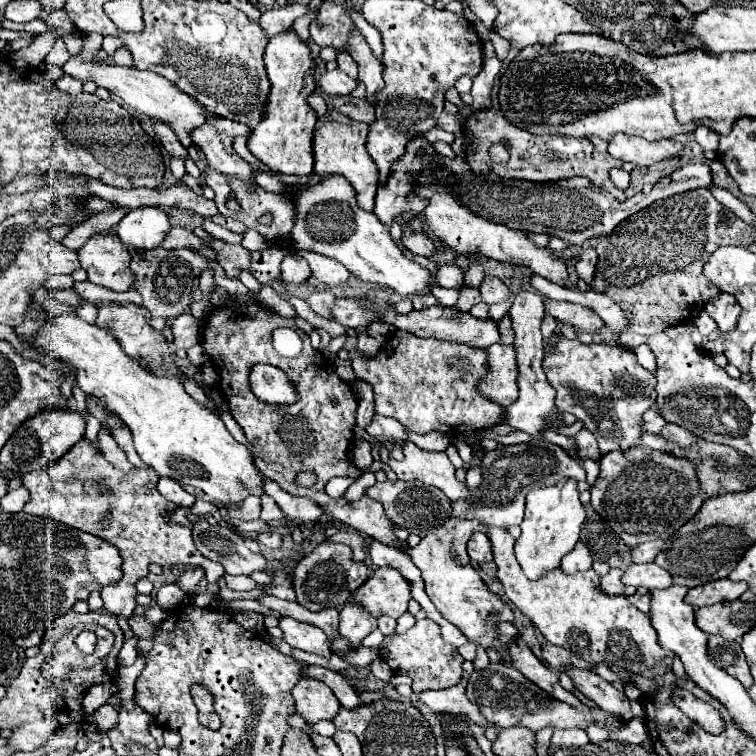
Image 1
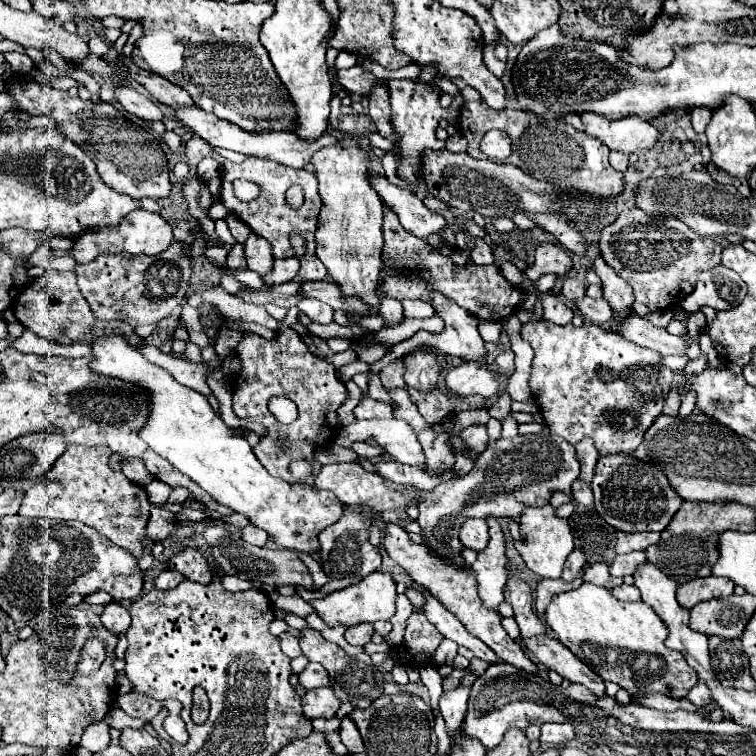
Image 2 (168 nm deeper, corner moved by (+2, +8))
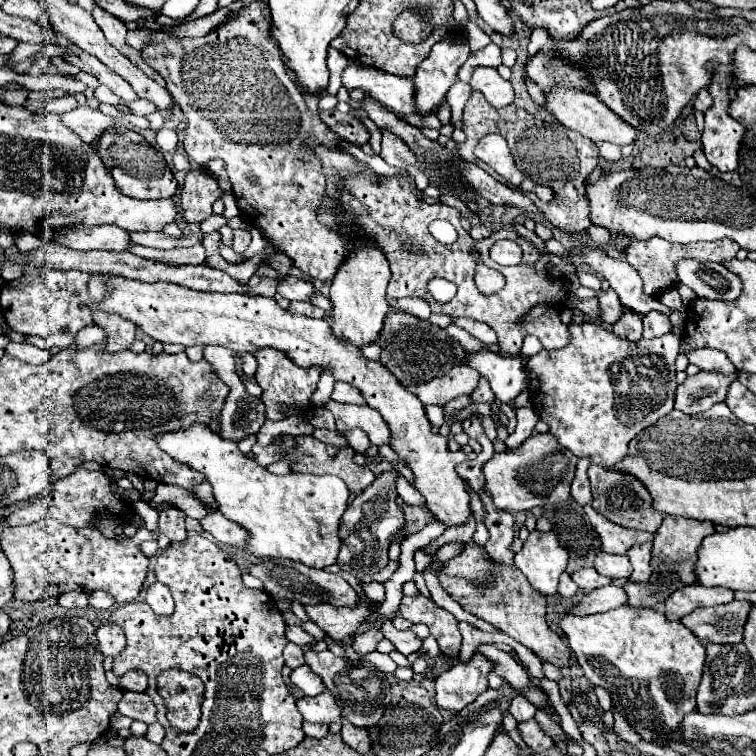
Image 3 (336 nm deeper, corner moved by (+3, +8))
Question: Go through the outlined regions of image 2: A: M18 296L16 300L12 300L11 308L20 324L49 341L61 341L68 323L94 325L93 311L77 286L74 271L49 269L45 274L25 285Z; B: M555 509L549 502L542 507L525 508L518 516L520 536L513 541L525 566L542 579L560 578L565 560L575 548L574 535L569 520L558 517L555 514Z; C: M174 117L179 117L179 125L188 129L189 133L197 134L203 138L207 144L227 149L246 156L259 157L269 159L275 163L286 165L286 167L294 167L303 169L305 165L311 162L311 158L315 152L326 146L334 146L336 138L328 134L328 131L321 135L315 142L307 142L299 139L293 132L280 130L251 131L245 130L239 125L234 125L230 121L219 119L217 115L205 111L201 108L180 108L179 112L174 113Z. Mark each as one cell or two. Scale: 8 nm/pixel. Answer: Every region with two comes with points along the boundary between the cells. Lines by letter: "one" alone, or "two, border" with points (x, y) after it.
A: one
B: one
C: one

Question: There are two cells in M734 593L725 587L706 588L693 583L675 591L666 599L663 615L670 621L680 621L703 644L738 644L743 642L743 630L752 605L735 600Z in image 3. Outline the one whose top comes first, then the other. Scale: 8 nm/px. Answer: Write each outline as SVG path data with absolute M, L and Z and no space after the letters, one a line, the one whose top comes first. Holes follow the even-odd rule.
M699 583L687 585L666 599L663 615L670 621L680 621L698 607L711 607L735 601L734 591L725 587L706 588Z
M746 601L711 607L698 607L682 617L680 622L703 644L738 644L743 642L743 630L751 608Z

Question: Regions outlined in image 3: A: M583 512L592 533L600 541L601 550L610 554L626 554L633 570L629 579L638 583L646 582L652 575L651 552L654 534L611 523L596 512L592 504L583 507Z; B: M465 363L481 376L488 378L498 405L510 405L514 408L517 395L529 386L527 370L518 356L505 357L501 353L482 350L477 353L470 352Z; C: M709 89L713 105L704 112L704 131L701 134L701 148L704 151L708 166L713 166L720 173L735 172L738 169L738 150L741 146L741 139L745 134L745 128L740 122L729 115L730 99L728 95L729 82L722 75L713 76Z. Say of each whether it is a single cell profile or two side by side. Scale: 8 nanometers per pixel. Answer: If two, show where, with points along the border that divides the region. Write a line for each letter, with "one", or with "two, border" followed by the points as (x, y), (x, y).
A: two, border (652, 541), (636, 543), (626, 553)
B: one
C: one

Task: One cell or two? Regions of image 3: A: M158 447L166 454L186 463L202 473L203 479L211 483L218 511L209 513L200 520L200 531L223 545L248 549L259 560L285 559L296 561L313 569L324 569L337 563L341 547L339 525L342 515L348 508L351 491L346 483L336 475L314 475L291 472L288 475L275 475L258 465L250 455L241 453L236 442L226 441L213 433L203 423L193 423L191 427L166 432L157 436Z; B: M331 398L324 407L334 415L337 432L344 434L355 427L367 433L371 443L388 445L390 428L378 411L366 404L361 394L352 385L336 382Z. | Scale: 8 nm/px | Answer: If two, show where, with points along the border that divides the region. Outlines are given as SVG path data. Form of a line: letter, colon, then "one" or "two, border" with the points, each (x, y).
A: two, border (218, 511), (236, 522), (247, 533), (245, 546)
B: two, border (330, 398), (339, 402), (365, 404)

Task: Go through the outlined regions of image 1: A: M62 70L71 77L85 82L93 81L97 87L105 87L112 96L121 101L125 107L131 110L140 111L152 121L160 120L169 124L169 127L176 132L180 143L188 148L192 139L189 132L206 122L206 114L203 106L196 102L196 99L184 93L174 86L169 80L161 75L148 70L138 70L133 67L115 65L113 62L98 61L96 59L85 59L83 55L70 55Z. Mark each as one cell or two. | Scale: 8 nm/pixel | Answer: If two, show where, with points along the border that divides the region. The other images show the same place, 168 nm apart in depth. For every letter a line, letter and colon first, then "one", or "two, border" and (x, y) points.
A: one

